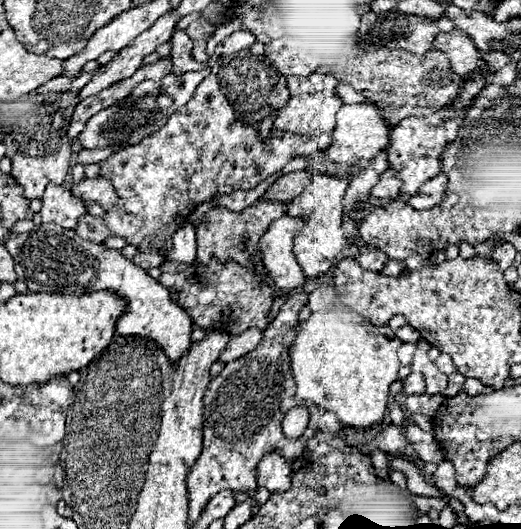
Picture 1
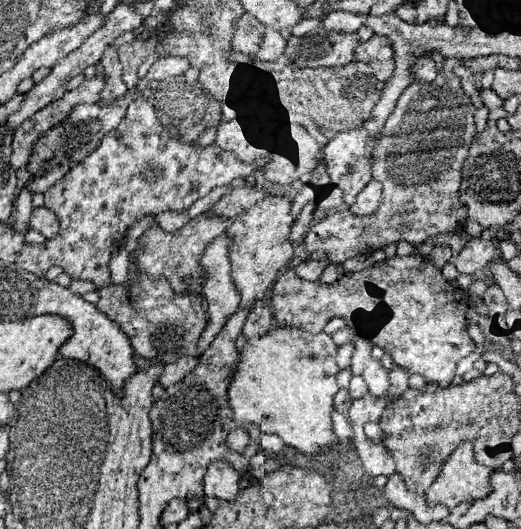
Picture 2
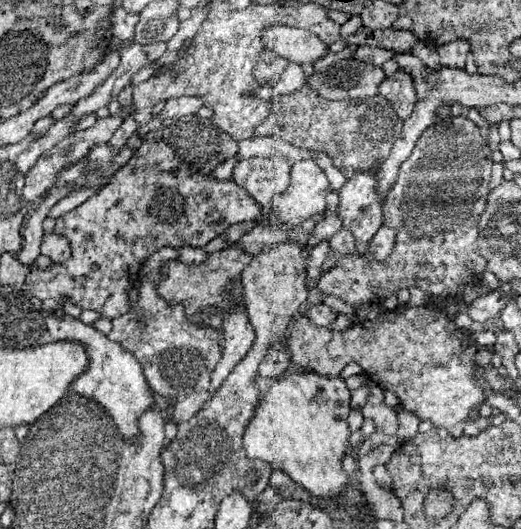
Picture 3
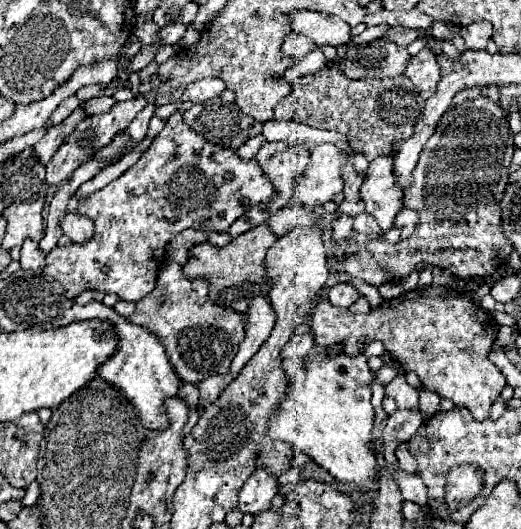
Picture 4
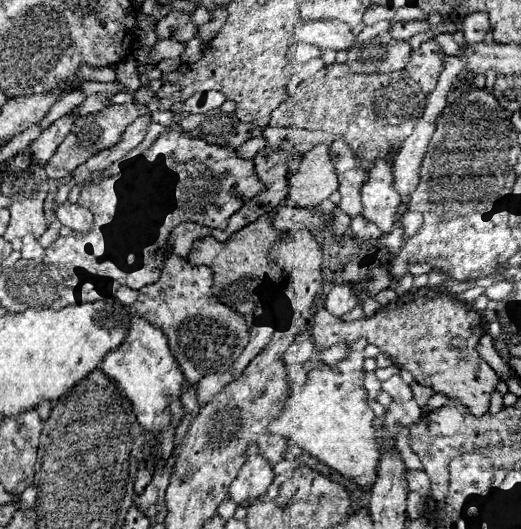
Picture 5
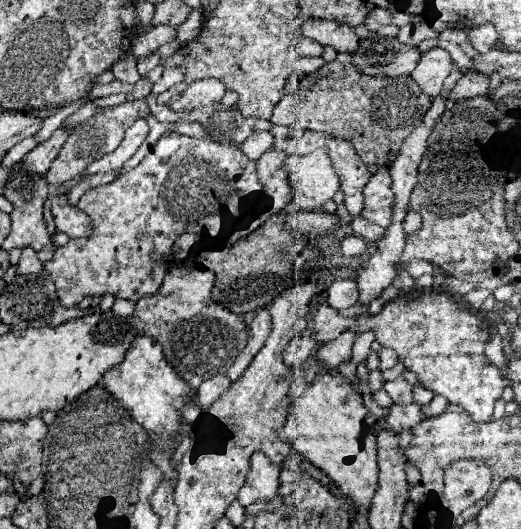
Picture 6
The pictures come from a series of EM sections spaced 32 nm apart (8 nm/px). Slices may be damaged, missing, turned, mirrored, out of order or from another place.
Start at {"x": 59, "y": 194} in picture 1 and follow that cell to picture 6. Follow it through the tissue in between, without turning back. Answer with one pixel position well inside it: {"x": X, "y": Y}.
{"x": 30, "y": 265}

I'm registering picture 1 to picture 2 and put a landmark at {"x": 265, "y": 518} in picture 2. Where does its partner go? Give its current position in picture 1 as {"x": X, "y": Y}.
{"x": 314, "y": 501}

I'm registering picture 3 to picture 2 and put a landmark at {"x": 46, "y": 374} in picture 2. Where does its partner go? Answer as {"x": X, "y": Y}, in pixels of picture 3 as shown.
{"x": 53, "y": 408}

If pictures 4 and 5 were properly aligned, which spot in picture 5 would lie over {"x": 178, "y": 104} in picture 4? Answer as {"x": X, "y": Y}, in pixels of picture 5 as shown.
{"x": 178, "y": 112}

